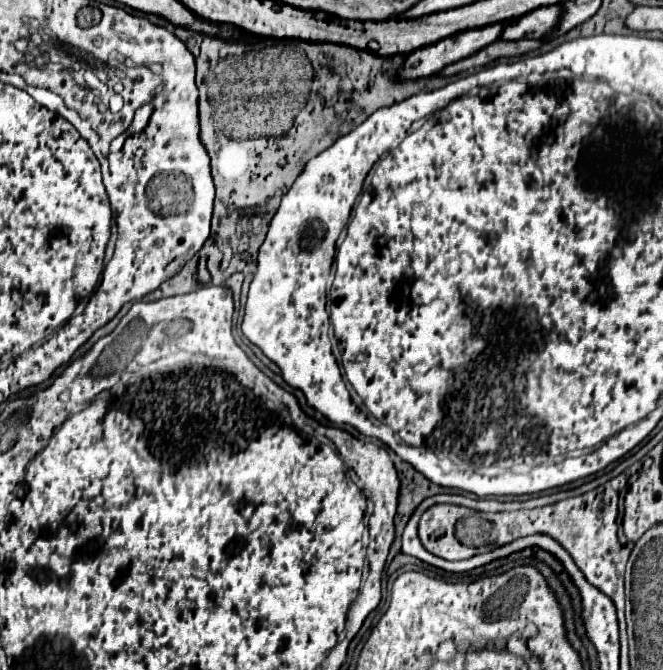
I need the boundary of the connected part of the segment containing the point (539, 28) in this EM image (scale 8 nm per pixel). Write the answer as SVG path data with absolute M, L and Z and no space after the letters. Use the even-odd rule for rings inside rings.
M543 6L537 10L531 10L511 22L507 22L507 28L503 28L503 40L523 40L523 38L535 38L543 40L555 28L559 20L561 8L557 6Z

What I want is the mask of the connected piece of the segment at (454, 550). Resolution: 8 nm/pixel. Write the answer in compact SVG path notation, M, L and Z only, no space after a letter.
M453 504L431 506L419 522L419 538L423 546L445 560L465 560L475 556L475 548L467 548L455 538L455 524L467 514L469 510Z

